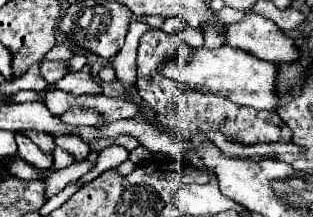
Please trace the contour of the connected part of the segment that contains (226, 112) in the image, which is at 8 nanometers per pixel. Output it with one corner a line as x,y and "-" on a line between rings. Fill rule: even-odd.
149,29
137,47
137,91
139,97
147,103
147,107
157,115
157,123
161,129
173,135
193,135
193,133
207,133
207,131
221,131
227,139
241,143
241,145
255,145
255,143
275,143
275,141
291,141
291,129
281,121
277,113
271,111
257,111
253,107
241,107
227,99
219,99
213,95
199,93
189,89
185,83
173,81
159,73
159,67
165,59
177,57
177,49
183,41
177,35
169,35
161,29

